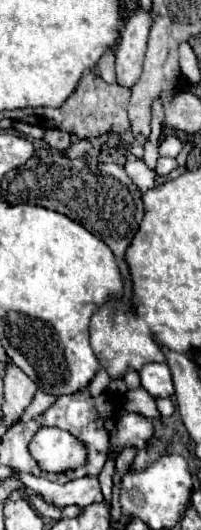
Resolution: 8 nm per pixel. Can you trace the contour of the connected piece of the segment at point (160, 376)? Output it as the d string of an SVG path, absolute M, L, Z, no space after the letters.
M150 362L140 370L140 382L146 392L154 398L170 398L174 396L174 384L170 376L170 368L166 364Z

